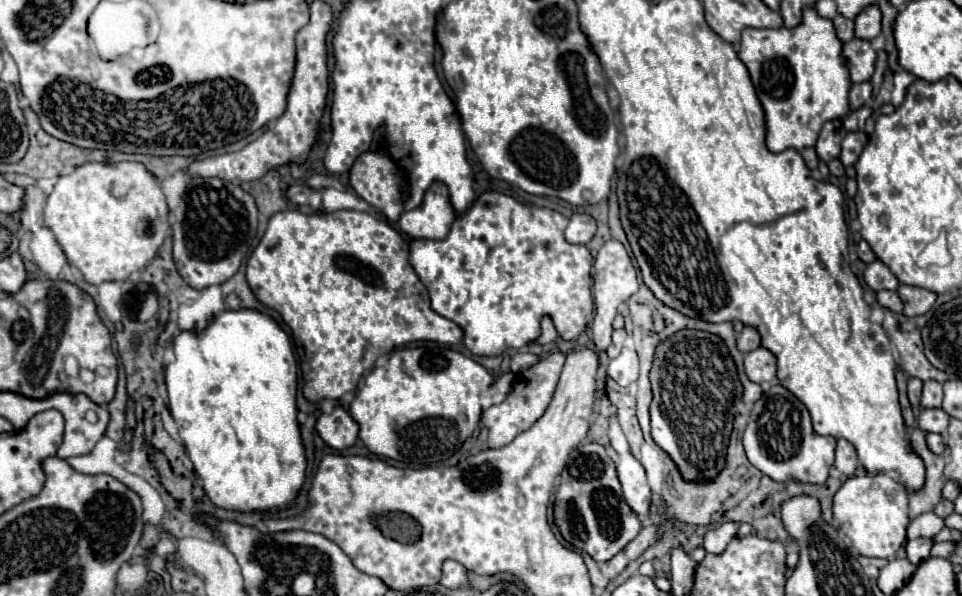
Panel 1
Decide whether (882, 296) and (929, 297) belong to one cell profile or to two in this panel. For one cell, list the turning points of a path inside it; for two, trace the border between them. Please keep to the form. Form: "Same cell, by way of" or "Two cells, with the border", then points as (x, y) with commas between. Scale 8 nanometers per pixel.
Two cells, with the border (896, 291), (900, 295), (901, 301), (904, 305), (902, 313)

